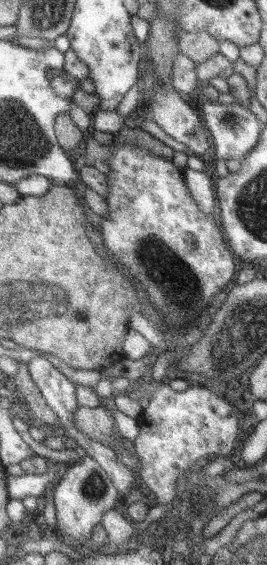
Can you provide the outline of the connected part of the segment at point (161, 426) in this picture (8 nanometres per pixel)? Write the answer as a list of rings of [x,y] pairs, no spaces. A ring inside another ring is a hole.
[[[168,381],[162,382],[162,386],[149,399],[149,405],[142,408],[138,422],[140,427],[139,435],[133,440],[135,447],[134,457],[139,459],[140,467],[137,469],[139,477],[143,479],[141,484],[153,493],[158,504],[172,506],[177,500],[175,484],[177,479],[182,477],[197,465],[202,464],[207,457],[215,454],[235,458],[240,446],[241,430],[239,419],[243,414],[227,401],[227,397],[217,395],[208,388],[191,383],[184,391],[175,391],[169,386]]]

